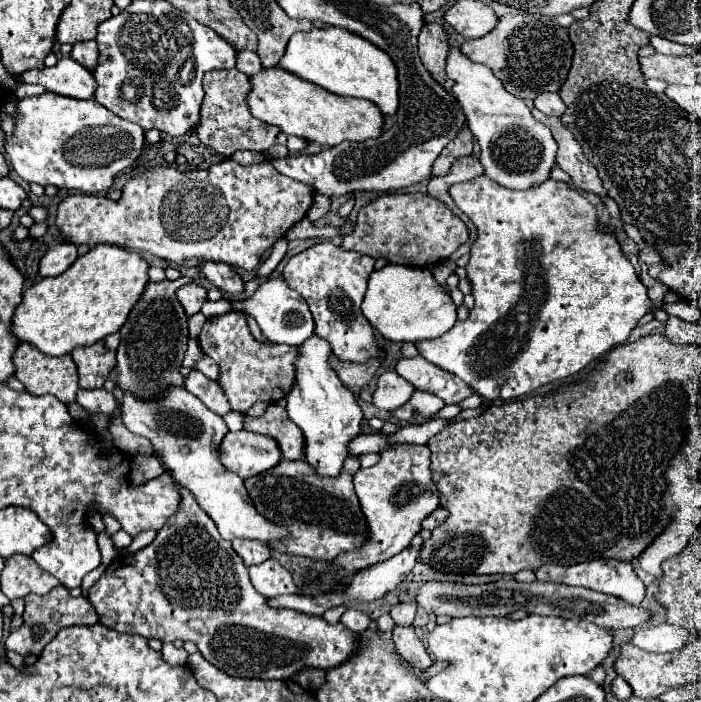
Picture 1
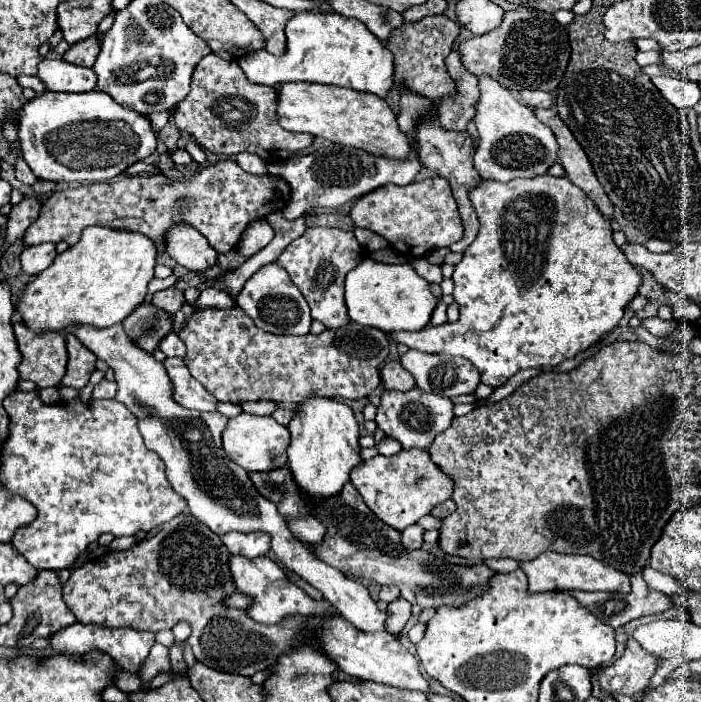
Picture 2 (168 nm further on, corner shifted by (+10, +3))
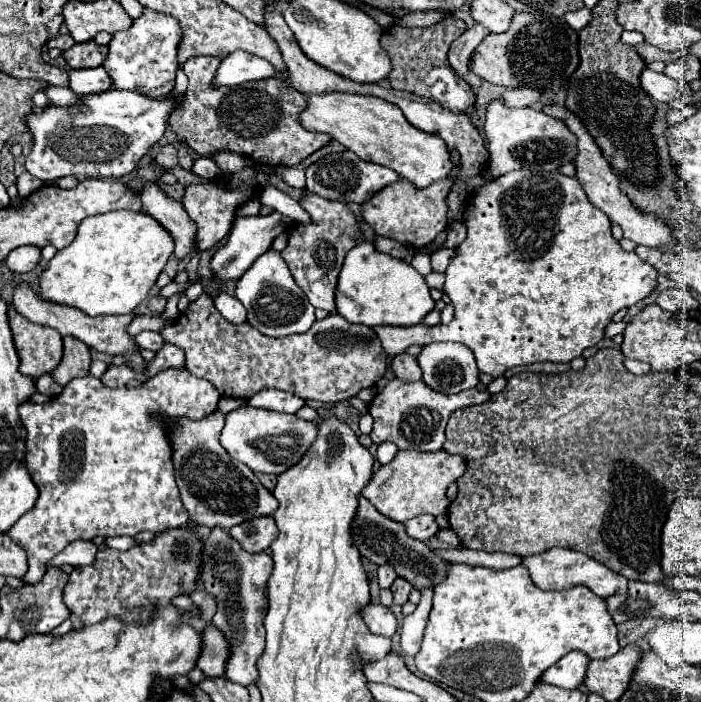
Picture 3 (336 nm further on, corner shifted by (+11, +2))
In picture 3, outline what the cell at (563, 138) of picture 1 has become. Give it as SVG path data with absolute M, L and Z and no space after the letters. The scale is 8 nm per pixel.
M546 105L544 113L562 121L568 129L572 129L572 133L576 133L578 139L578 155L574 157L574 167L576 167L576 179L580 181L582 189L586 191L588 199L592 205L596 205L598 209L602 209L612 223L620 225L624 231L626 239L632 239L636 245L646 245L646 247L662 247L662 245L670 245L672 243L672 229L668 229L660 219L642 213L640 209L636 209L628 197L624 197L624 193L620 193L618 189L618 181L616 177L612 177L612 169L608 169L608 161L604 161L600 149L596 149L596 143L592 141L592 137L586 133L584 125L580 125L580 119L574 113L568 113L564 107L560 105Z

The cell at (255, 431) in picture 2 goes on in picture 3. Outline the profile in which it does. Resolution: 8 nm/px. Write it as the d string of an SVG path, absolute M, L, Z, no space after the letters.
M240 407L226 415L226 425L222 429L222 447L232 459L248 465L252 471L280 475L300 461L304 451L316 439L316 423L300 421L294 415L276 413L256 407Z

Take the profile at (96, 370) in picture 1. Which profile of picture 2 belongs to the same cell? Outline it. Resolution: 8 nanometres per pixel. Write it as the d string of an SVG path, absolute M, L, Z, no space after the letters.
M67 334L67 352L69 352L69 362L61 384L79 390L89 382L89 376L95 370L97 356L93 356L93 352L89 352L89 348L85 348L73 334Z

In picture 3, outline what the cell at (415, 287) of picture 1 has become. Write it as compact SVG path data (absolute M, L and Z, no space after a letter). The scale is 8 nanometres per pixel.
M360 241L342 265L336 289L336 311L352 323L368 327L396 325L410 327L422 323L422 319L434 309L434 299L424 277L408 263L380 253L370 241Z

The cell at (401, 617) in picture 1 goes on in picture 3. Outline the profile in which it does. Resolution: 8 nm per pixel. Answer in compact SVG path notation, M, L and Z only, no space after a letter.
M388 565L378 567L378 585L380 585L380 589L388 589L394 583L394 579L396 579L394 569L388 569Z

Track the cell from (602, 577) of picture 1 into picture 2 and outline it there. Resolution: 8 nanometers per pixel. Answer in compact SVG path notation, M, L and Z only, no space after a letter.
M545 552L535 560L521 562L521 570L527 574L528 590L531 592L547 592L547 590L605 590L605 592L631 592L629 576L617 572L615 568L605 566L603 562L591 556L571 556L571 554L557 554Z

